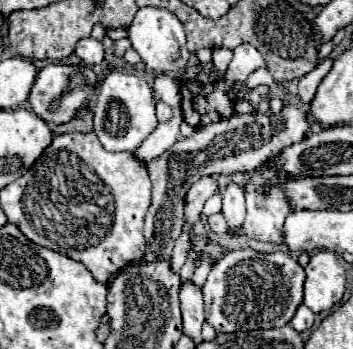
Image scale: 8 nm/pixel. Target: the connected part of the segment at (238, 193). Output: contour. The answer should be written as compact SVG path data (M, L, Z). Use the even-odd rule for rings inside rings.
M229 182L225 188L223 188L223 216L231 226L241 226L243 224L243 218L245 218L245 198L243 198L243 190L235 184L235 182Z

